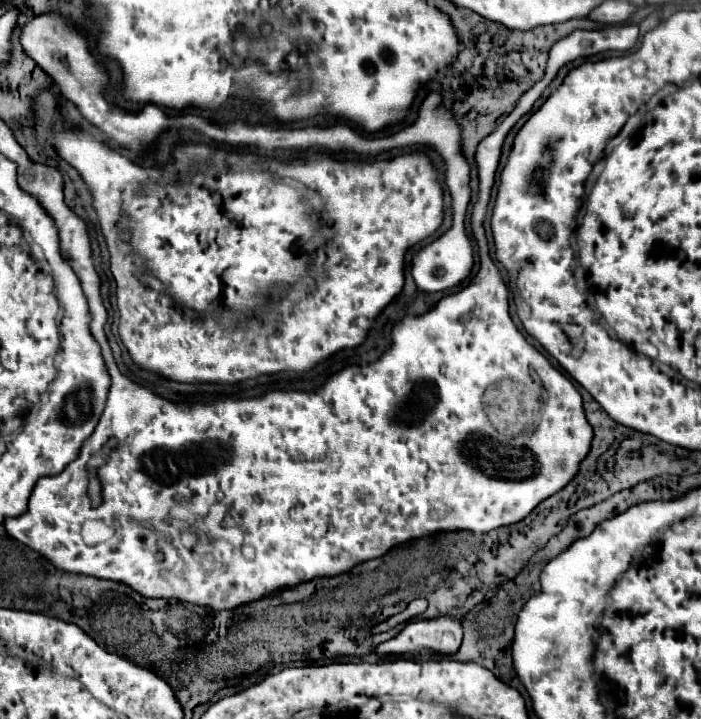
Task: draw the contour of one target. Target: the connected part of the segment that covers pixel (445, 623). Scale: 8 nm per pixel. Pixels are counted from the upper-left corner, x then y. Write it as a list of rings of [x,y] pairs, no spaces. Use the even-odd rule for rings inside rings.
[[[437,618],[437,620],[413,620],[409,622],[395,638],[379,644],[375,654],[417,654],[421,650],[431,650],[435,654],[451,656],[459,650],[463,638],[461,622],[453,622],[453,618]]]

